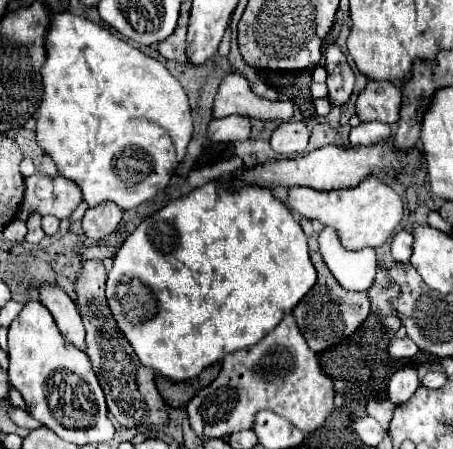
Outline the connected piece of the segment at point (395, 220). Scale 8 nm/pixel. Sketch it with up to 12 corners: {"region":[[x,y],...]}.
{"region":[[377,177],[355,189],[291,187],[287,207],[337,231],[343,247],[381,247],[403,217]]}

